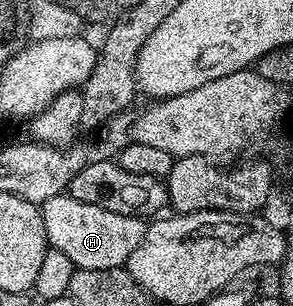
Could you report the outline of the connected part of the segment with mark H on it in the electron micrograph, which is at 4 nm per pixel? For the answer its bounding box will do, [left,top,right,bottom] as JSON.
[41,194,145,270]

